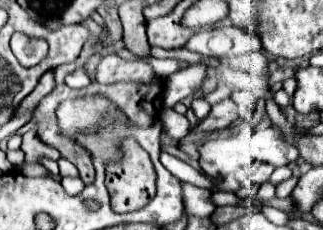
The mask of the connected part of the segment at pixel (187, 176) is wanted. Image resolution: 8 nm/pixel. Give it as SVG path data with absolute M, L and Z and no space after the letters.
M160 153L160 161L162 165L172 171L180 181L186 181L186 183L192 183L196 187L202 187L202 189L210 189L210 191L218 191L220 187L220 181L218 179L210 179L206 177L206 173L194 169L192 165L176 159L174 155L168 155L168 153Z

